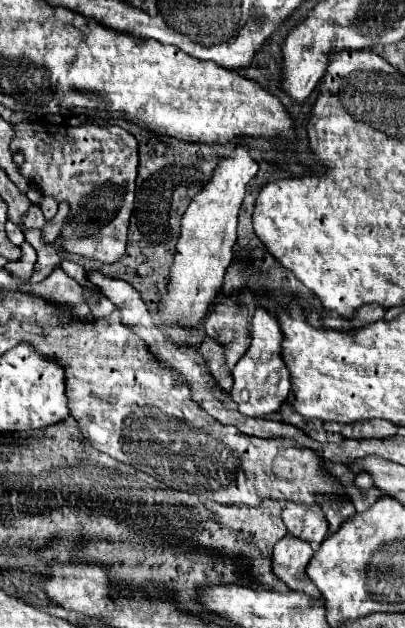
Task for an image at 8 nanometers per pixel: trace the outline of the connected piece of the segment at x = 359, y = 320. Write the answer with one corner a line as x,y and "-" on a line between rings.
364,305
357,311
357,316
351,321
351,330
357,330
360,327
376,322
382,319
386,309
379,305

